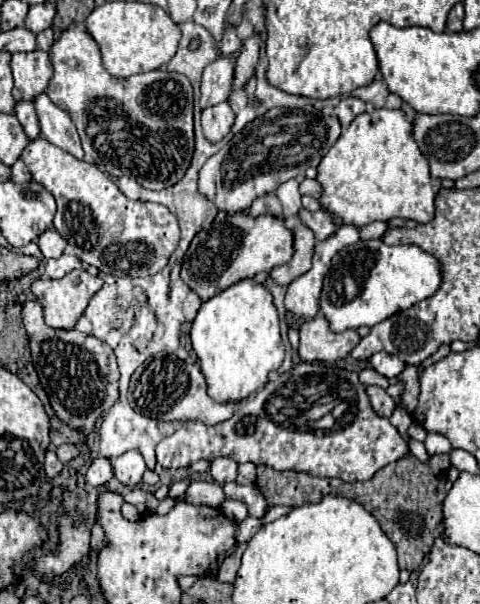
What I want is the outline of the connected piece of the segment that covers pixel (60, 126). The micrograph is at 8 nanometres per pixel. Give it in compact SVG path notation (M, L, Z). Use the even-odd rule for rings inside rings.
M45 93L35 97L33 105L37 111L37 119L39 119L43 137L49 143L69 151L77 159L83 159L81 141L79 141L79 135L77 135L77 129L75 129L71 117L63 109L59 109L55 103L51 103L51 99Z

